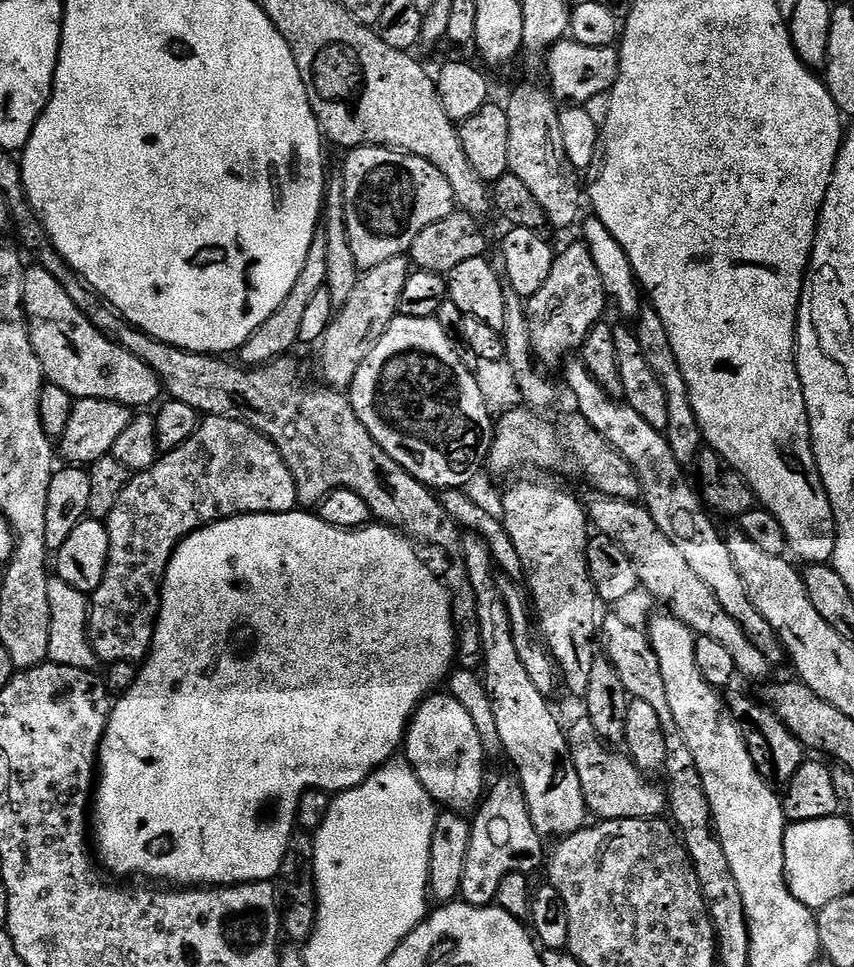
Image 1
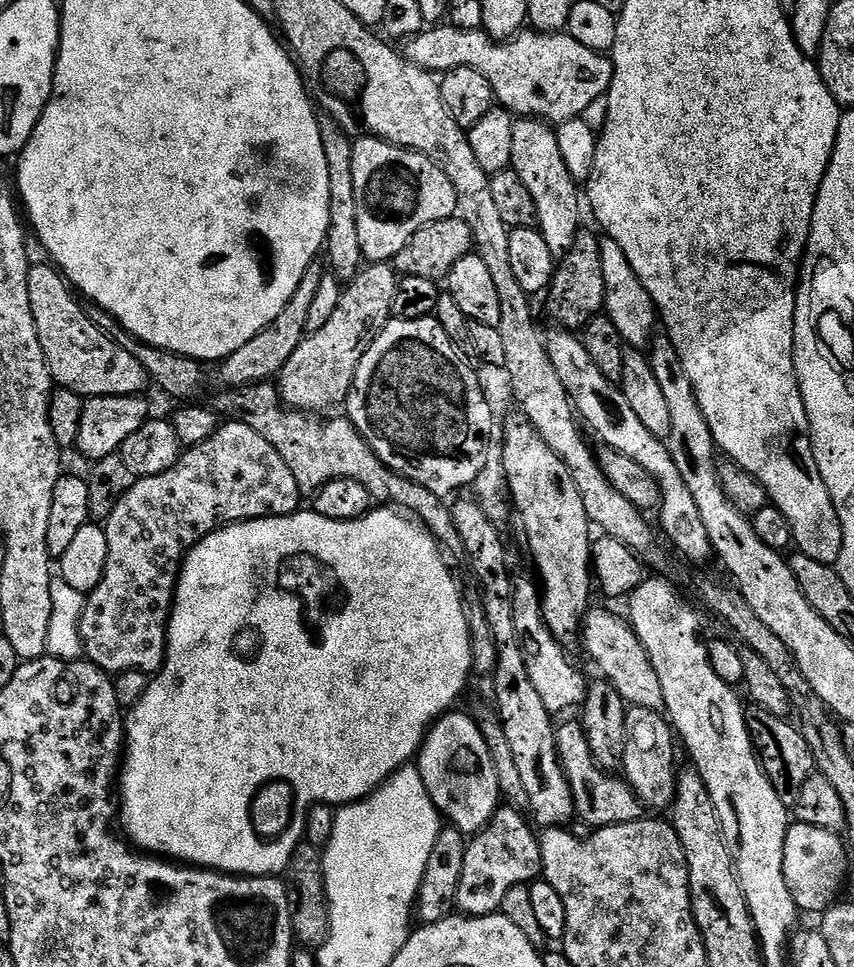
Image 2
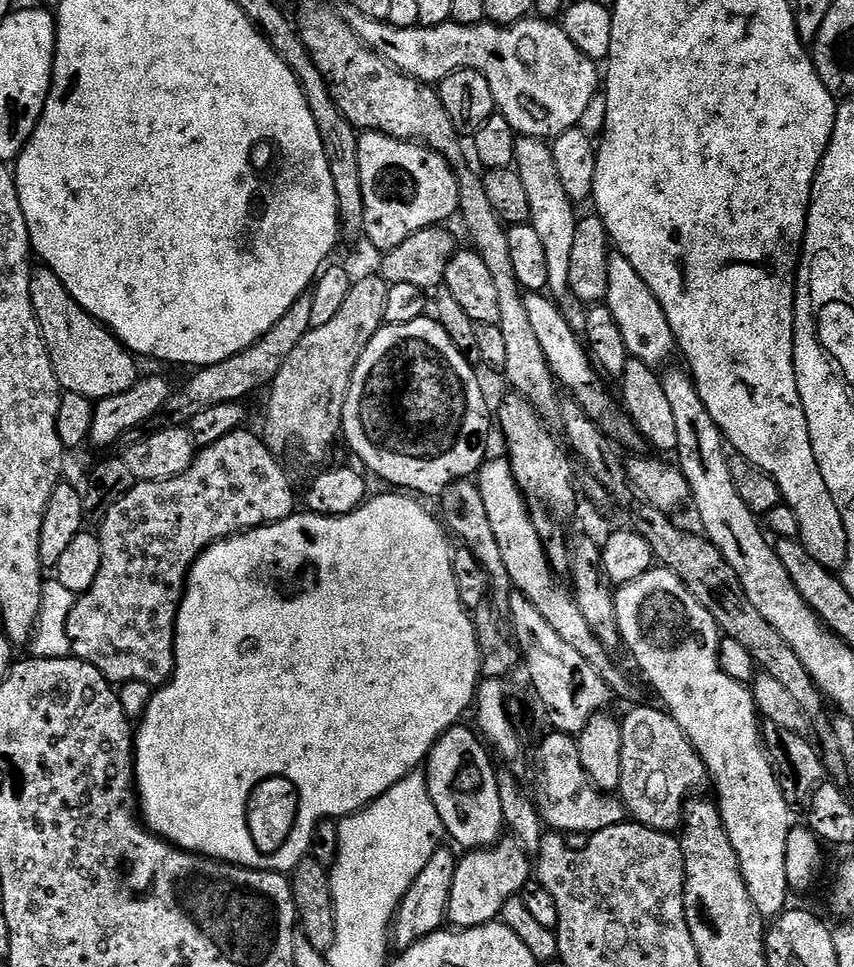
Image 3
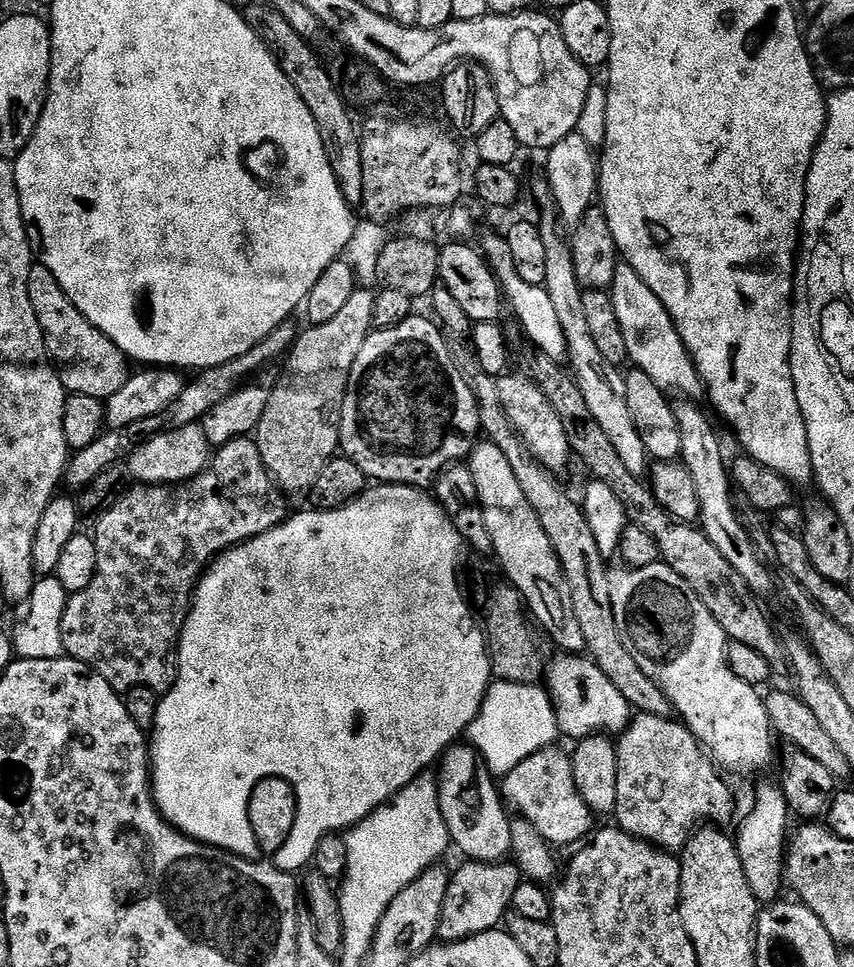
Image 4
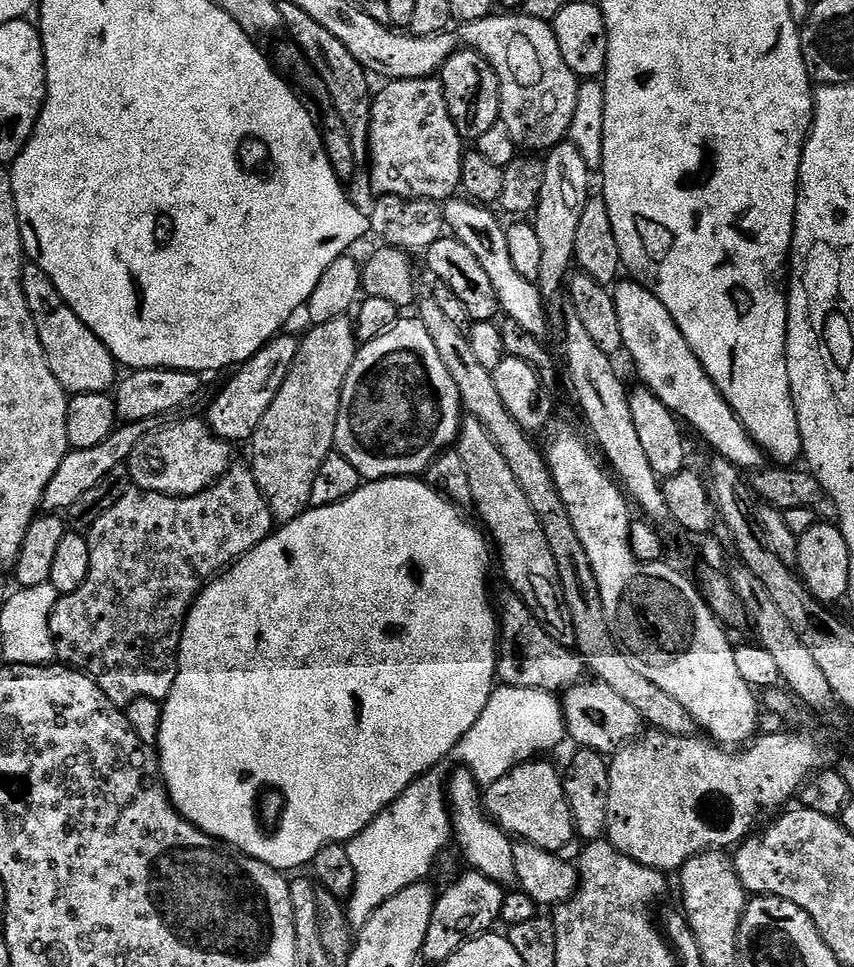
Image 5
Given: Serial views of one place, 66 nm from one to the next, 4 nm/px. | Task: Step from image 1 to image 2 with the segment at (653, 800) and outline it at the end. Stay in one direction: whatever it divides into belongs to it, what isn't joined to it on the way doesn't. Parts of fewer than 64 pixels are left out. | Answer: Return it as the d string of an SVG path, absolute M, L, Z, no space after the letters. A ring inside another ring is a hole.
M579 719L572 720L569 724L560 724L556 729L556 759L560 761L560 771L568 781L568 791L572 794L572 804L576 807L576 816L584 819L589 824L589 829L605 828L622 822L634 822L645 819L646 809L634 790L628 785L627 780L616 774L609 774L594 762L594 754L590 754L590 742L586 742L583 723Z

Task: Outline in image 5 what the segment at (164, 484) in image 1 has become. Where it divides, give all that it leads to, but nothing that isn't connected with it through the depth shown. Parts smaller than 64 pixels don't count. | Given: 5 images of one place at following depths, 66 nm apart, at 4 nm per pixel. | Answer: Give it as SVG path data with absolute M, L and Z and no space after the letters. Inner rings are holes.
M240 462L233 463L229 468L228 473L225 476L221 476L211 488L200 492L196 496L167 496L166 494L158 494L157 492L148 492L145 488L138 488L135 486L129 487L126 494L122 494L122 498L118 498L118 502L114 502L114 506L110 506L110 510L106 510L106 514L102 514L102 518L98 518L98 522L94 522L94 526L88 529L86 535L88 538L88 545L90 546L90 574L86 574L86 582L82 582L82 586L77 592L65 592L60 597L60 601L54 606L52 611L52 617L50 618L50 630L52 631L52 637L56 643L56 660L59 663L70 667L77 668L79 672L84 672L95 684L102 690L102 694L106 694L106 698L110 698L110 702L117 704L119 708L127 709L130 702L134 702L134 698L150 698L151 700L165 701L170 694L170 690L174 686L174 678L176 672L180 669L180 639L184 633L184 623L188 620L188 611L192 608L192 603L195 602L197 596L211 580L216 579L224 569L232 565L236 560L241 560L247 552L254 550L254 546L258 546L263 542L267 536L271 536L274 531L274 517L270 506L266 502L266 498L260 493L260 488L256 485L256 479L252 477L251 467L240 465Z

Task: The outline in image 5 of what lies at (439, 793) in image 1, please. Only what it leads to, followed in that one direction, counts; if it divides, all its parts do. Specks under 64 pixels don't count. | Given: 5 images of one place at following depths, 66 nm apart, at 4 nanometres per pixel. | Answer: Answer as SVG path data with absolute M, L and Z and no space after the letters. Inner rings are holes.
M464 768L458 769L453 776L451 773L446 780L446 795L452 817L454 844L460 847L460 852L468 863L467 867L473 872L481 872L483 876L498 882L501 886L515 885L513 837L503 832L484 809L482 784L476 781L475 774L467 772Z

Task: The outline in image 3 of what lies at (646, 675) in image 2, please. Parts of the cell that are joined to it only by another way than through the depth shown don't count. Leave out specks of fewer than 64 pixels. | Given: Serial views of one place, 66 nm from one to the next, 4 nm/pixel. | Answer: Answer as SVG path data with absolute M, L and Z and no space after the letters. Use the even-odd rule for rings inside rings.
M507 458L485 459L478 473L478 483L482 503L486 506L486 515L490 518L490 527L494 530L513 589L521 592L526 598L530 598L530 602L534 602L534 606L538 606L542 618L546 618L546 622L550 622L550 626L554 626L554 631L598 670L601 678L607 682L609 688L619 699L620 697L626 700L636 699L640 694L639 688L634 684L629 684L623 672L612 663L611 656L613 655L609 649L605 648L597 638L594 630L590 630L590 626L586 626L586 618L582 618L582 610L578 610L571 587L565 581L564 584L560 581L563 579L548 560L544 540L541 539L534 526L528 501L524 499L524 494L520 491L518 482L512 473L512 461Z

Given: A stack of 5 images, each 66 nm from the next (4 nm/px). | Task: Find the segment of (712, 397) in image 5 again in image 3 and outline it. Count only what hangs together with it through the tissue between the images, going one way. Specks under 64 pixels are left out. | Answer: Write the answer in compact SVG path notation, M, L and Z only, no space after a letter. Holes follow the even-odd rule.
M609 251L608 273L610 282L606 303L610 314L614 314L614 322L618 322L618 327L622 330L622 339L626 342L629 357L646 362L646 366L655 369L667 365L671 361L668 359L672 352L674 356L677 351L676 339L670 330L670 322L666 322L662 306L658 306L658 298L654 298L650 286L642 282L638 270L634 270L634 266L630 266L630 262L618 251Z

